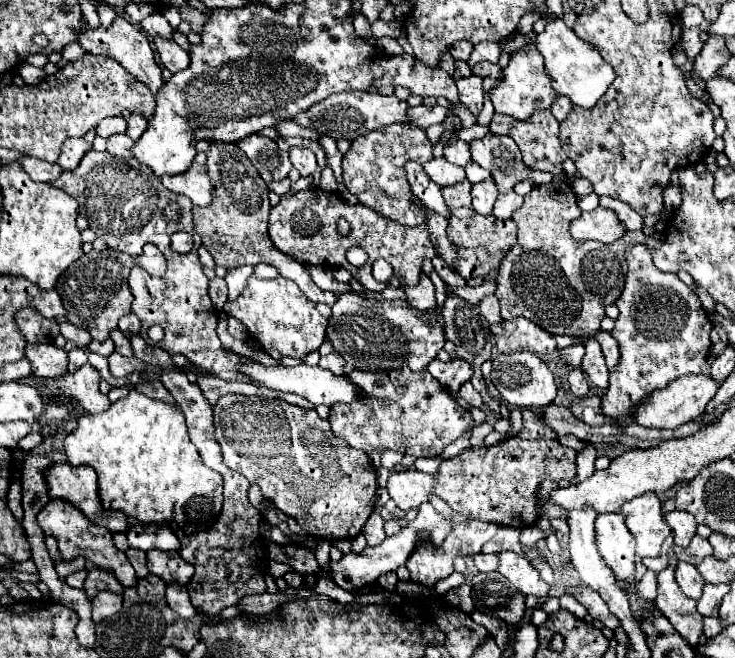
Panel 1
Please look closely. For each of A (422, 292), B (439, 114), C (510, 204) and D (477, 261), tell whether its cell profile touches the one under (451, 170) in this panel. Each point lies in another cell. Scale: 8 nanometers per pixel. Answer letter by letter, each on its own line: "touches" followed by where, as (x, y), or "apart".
A: apart
B: apart
C: apart
D: touches (453, 184)

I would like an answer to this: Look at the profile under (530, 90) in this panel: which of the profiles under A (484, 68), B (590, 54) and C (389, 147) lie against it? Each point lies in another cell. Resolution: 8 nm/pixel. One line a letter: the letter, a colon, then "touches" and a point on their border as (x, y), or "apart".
A: touches (501, 75)
B: touches (545, 71)
C: apart

